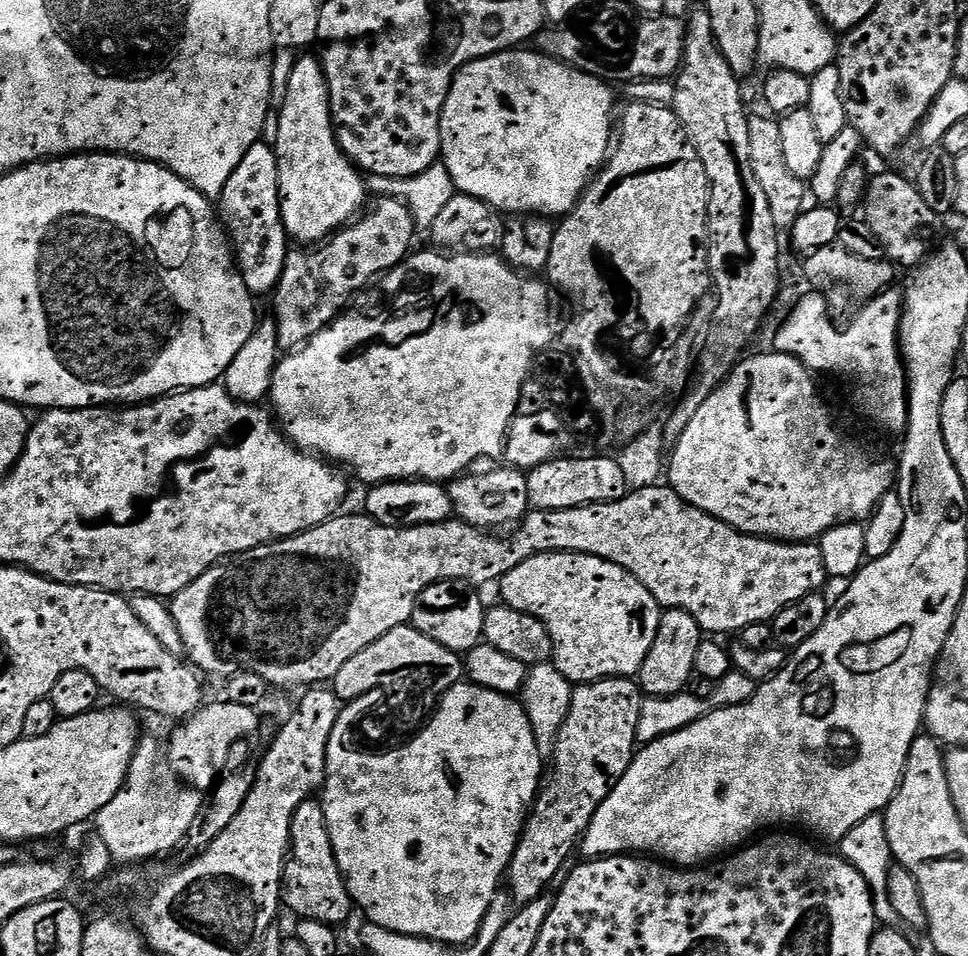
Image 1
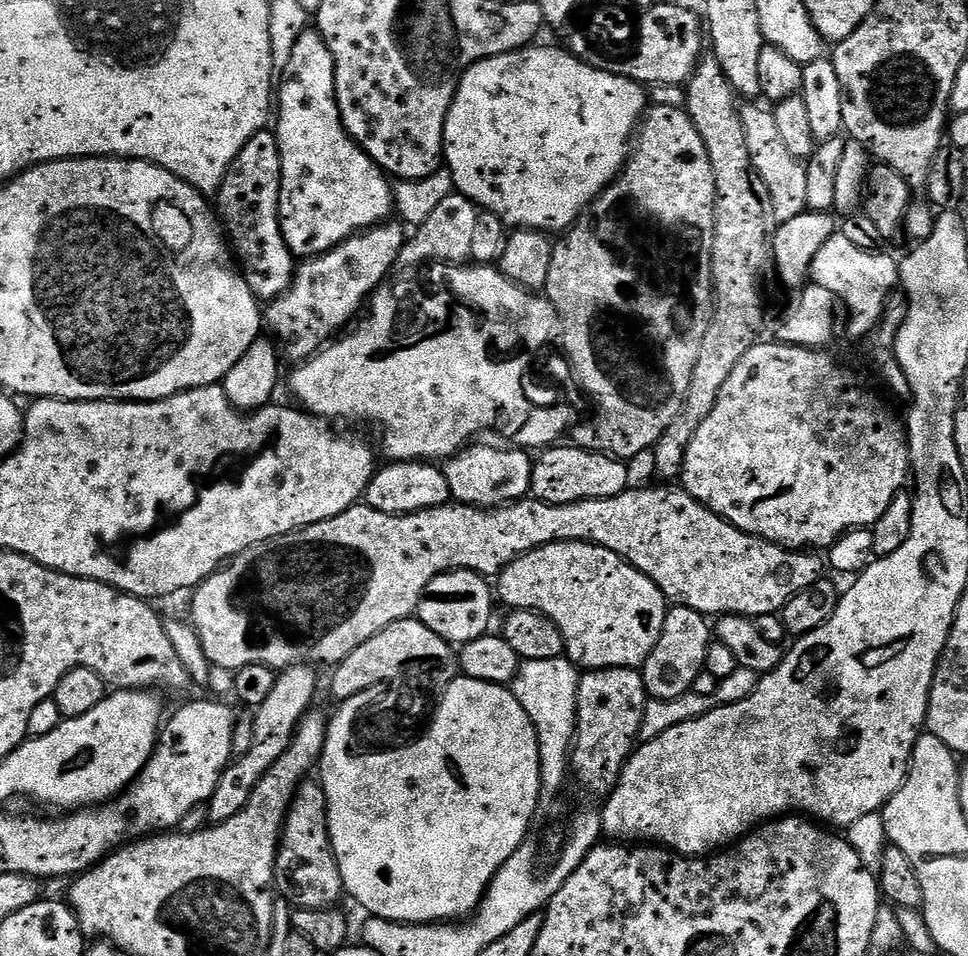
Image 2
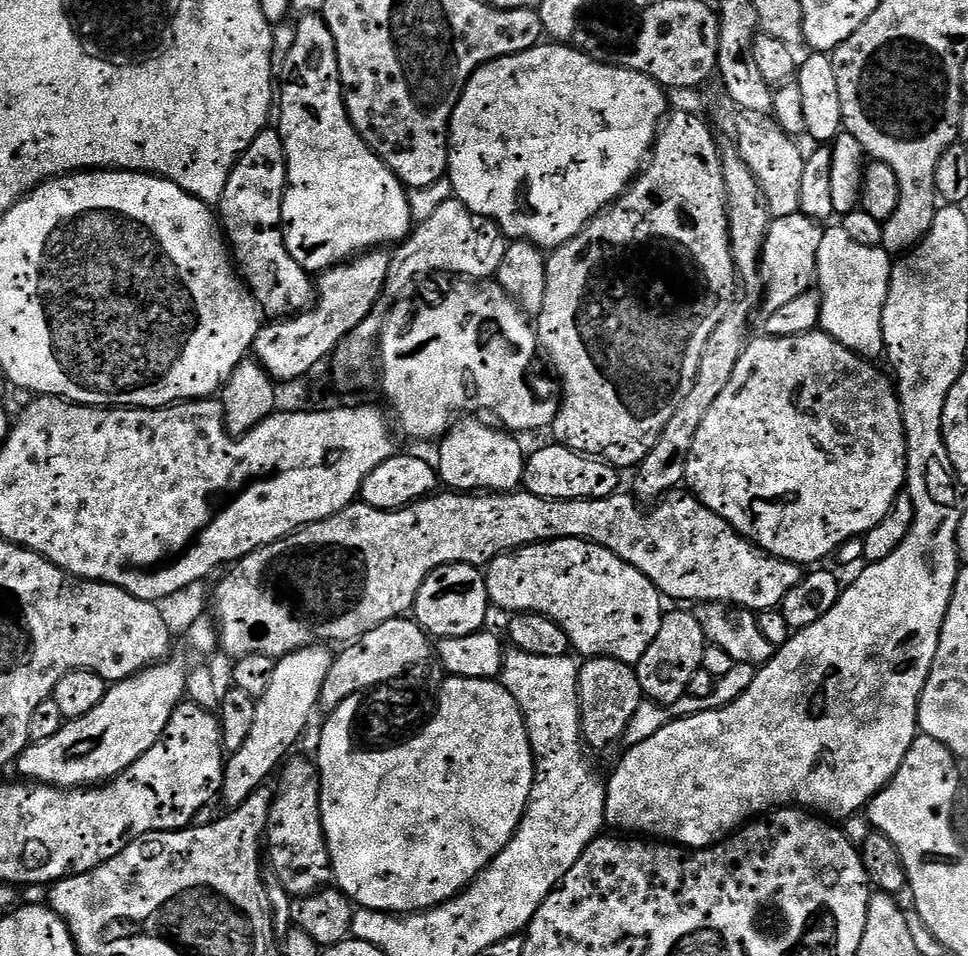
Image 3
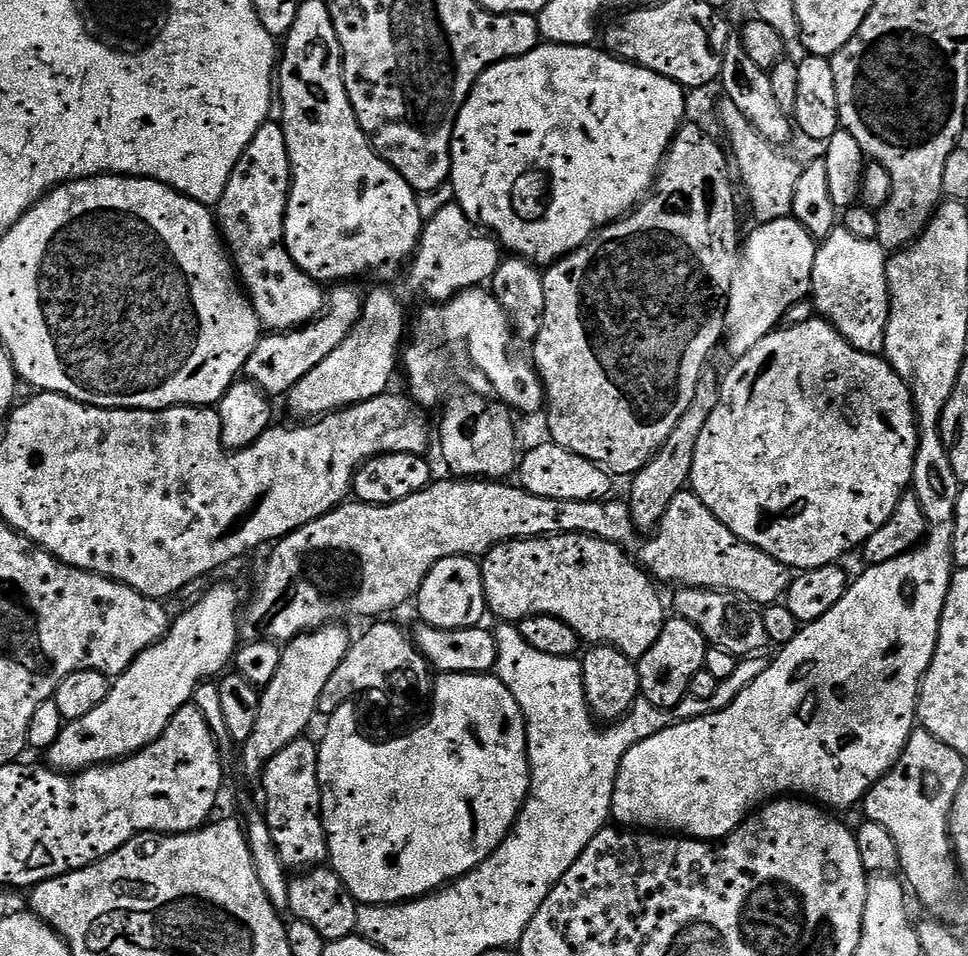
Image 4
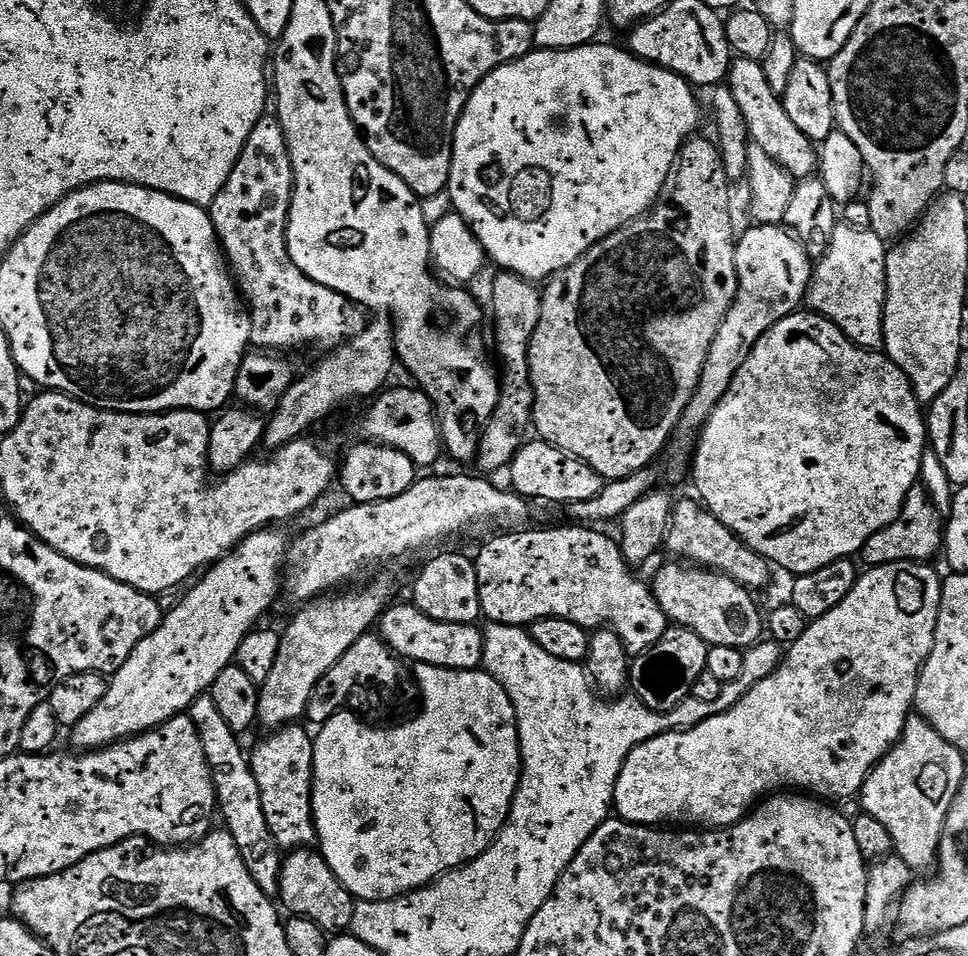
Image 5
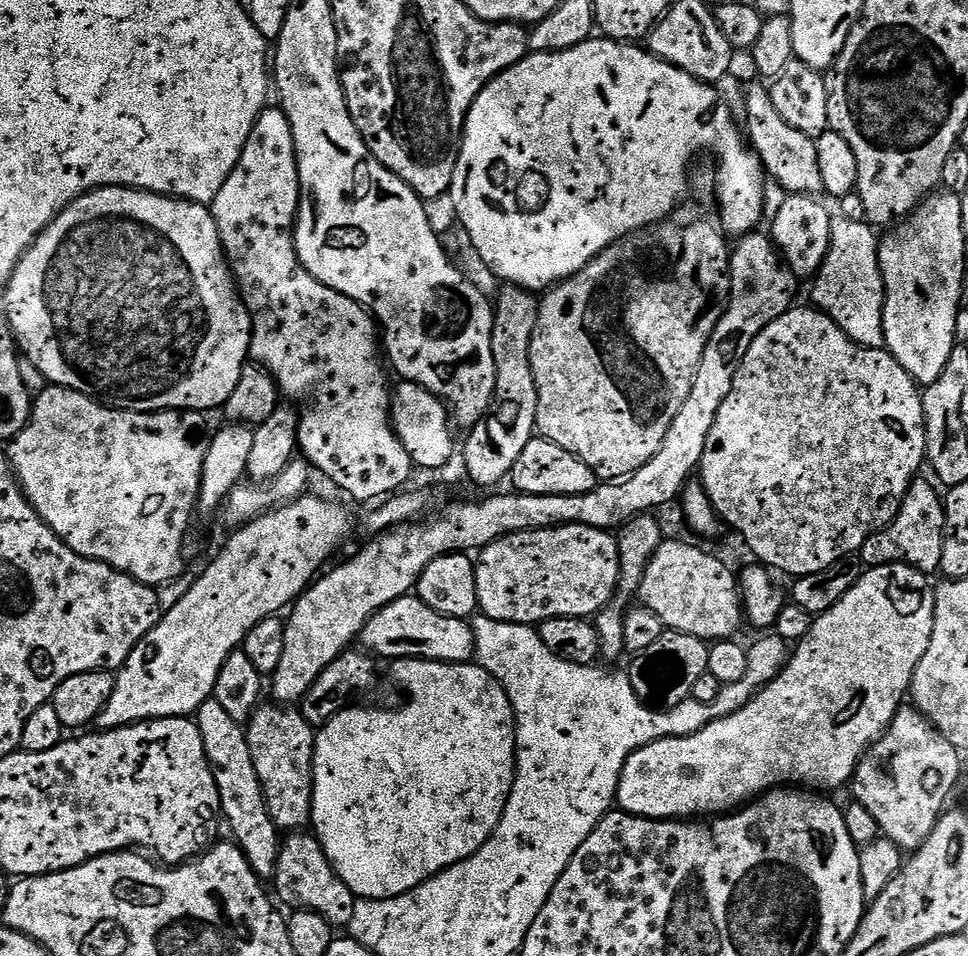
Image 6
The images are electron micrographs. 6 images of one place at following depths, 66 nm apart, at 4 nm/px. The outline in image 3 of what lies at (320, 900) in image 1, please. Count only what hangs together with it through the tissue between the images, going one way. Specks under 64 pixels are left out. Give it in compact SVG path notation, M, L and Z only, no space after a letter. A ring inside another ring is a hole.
M295 756L278 772L280 789L275 789L272 809L268 812L266 860L272 863L275 879L289 896L303 898L314 895L332 880L332 859L322 826L320 769L315 759Z

